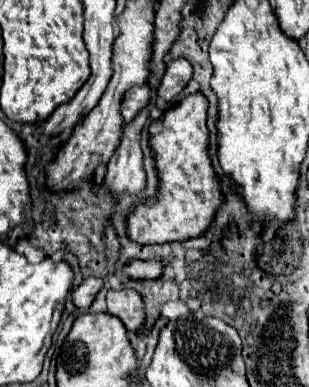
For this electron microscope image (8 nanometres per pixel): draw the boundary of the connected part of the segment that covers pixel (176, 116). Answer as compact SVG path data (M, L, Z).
M200 93L186 95L176 107L168 109L162 119L150 125L150 147L156 155L156 167L160 173L160 195L158 199L142 201L128 215L128 237L142 245L186 241L204 235L216 207L224 201L222 183L214 173L208 141L210 131L206 125L208 99Z

